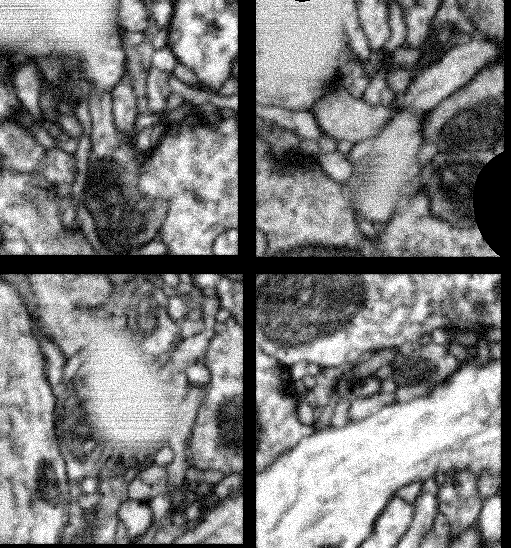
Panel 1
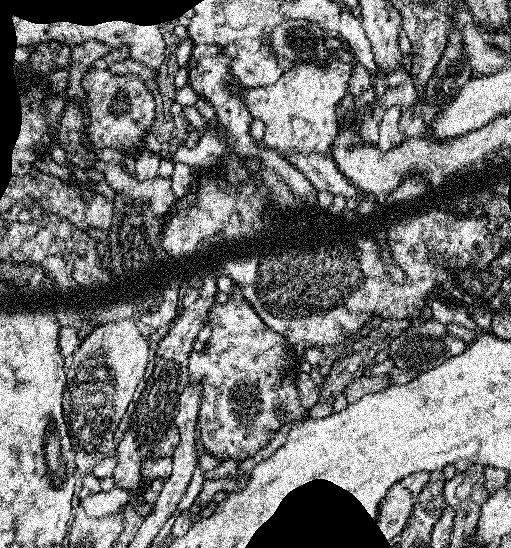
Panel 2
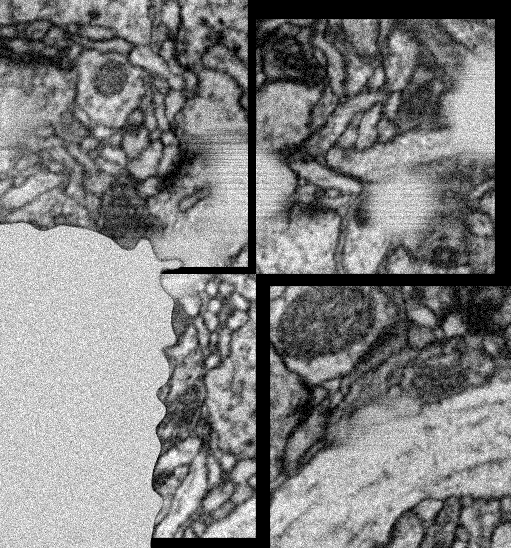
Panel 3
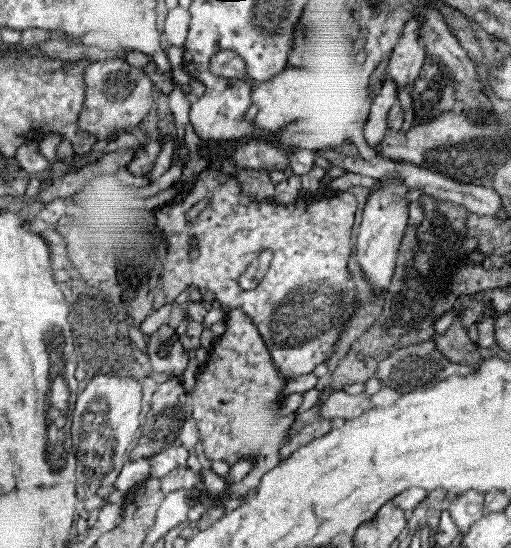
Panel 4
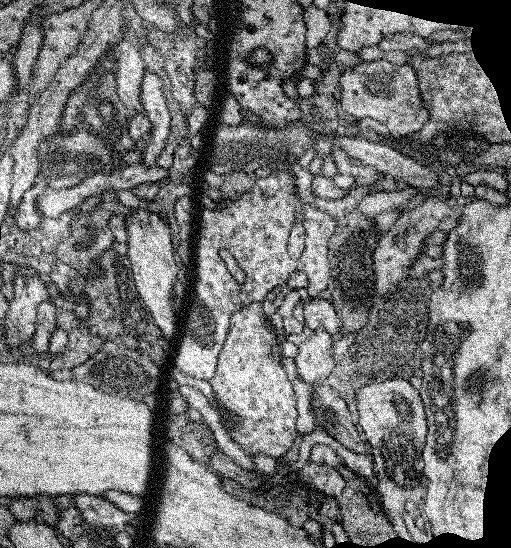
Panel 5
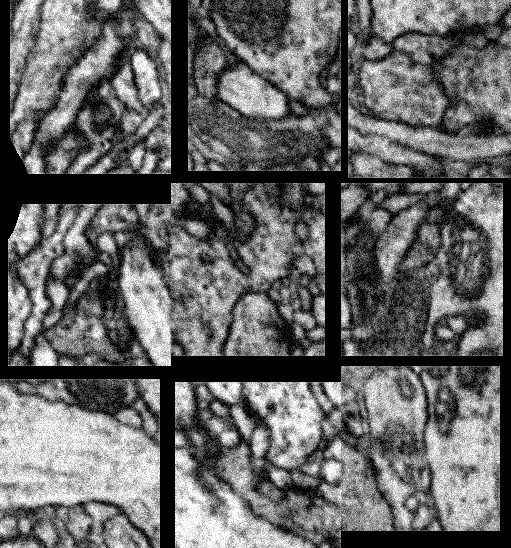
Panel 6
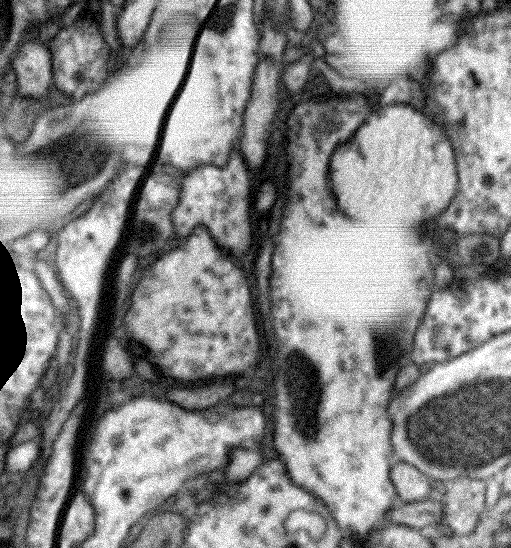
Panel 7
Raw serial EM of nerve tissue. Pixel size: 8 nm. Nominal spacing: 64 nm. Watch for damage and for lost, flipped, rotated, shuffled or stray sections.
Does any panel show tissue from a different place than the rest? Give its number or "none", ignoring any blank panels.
7

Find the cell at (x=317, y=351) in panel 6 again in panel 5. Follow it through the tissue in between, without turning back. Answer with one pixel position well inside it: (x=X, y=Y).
(x=313, y=362)

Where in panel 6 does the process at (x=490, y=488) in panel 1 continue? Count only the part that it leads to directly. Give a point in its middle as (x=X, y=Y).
(x=5, y=529)

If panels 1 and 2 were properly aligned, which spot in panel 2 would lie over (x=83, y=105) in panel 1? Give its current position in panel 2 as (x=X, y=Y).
(x=106, y=144)

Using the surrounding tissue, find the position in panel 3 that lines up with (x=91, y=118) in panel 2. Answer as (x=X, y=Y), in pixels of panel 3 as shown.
(x=79, y=94)

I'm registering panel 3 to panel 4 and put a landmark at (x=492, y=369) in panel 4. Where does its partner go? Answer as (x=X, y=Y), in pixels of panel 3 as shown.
(x=506, y=381)

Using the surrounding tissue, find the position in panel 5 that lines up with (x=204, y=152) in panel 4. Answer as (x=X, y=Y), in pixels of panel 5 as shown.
(x=287, y=149)

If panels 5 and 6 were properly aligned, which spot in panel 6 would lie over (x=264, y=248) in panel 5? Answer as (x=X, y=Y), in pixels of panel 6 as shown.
(x=269, y=241)

